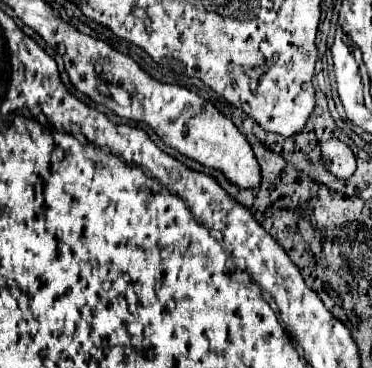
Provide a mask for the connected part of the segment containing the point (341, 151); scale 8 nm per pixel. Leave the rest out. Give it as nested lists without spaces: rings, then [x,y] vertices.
[[[335,139],[321,144],[323,166],[337,178],[347,180],[355,172],[355,156],[349,146]]]

